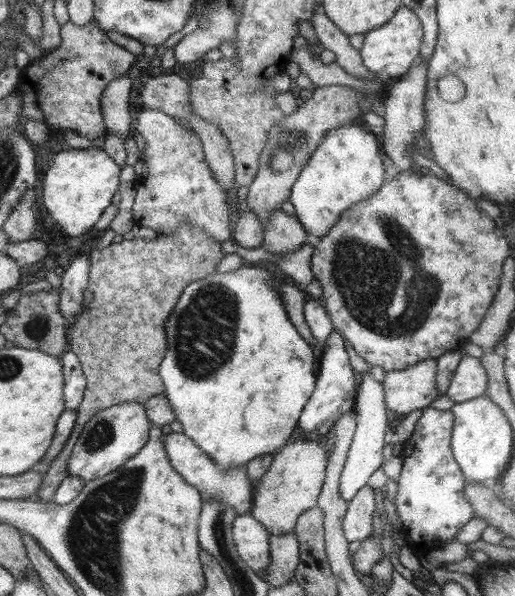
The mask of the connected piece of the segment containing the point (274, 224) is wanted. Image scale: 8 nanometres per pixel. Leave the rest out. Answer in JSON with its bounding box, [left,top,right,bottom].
[262,207,306,255]

